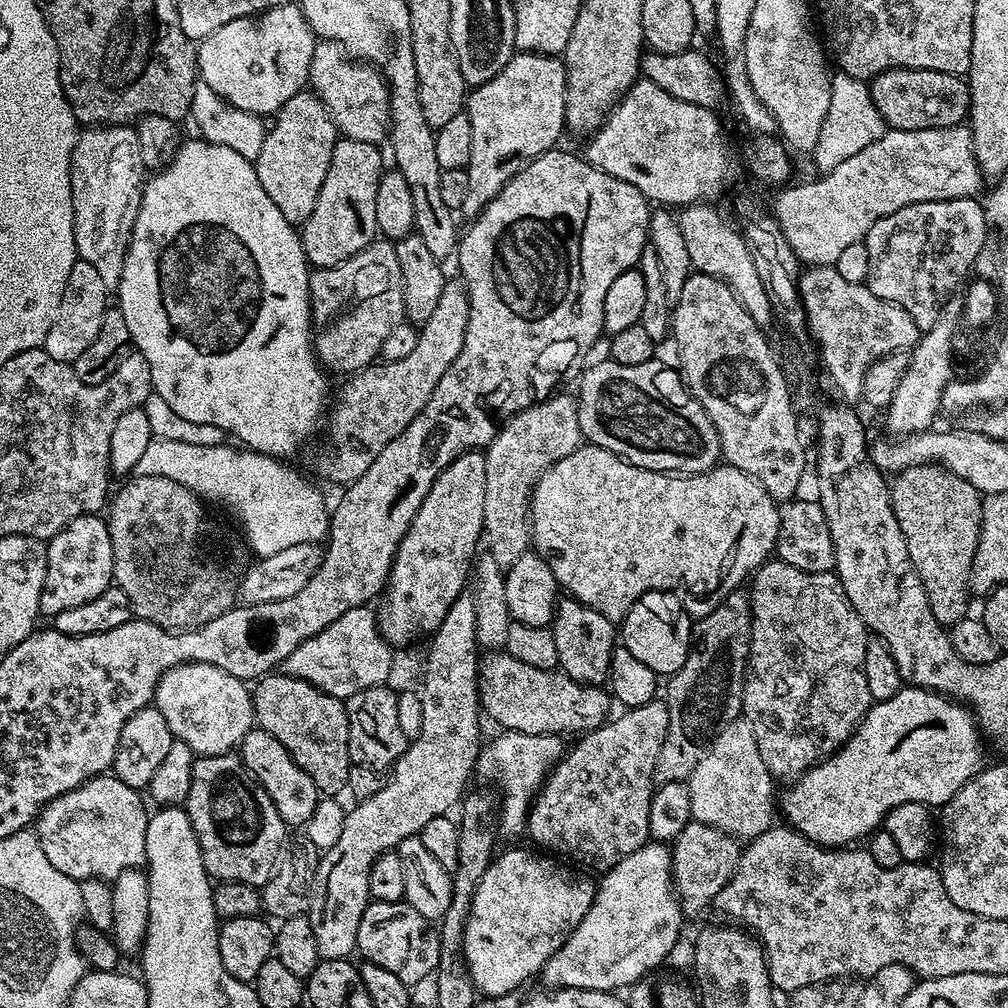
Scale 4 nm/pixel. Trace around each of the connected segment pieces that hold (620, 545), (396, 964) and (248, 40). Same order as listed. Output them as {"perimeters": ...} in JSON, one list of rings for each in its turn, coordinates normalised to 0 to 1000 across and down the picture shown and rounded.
{"perimeters":[[[[576,439],[562,454],[550,458],[536,472],[536,477],[528,485],[526,497],[526,536],[530,547],[546,562],[553,580],[560,583],[566,594],[577,597],[583,603],[593,605],[601,614],[608,617],[618,617],[625,601],[629,601],[642,587],[672,587],[675,590],[674,598],[680,607],[688,613],[704,609],[708,601],[715,599],[724,588],[731,586],[734,579],[745,572],[747,566],[754,563],[759,556],[769,549],[770,535],[772,534],[772,518],[774,517],[774,504],[771,497],[760,490],[760,486],[744,470],[732,466],[728,462],[717,458],[699,468],[686,470],[664,470],[641,466],[637,462],[629,462],[624,456],[618,456],[613,450],[601,446],[592,440]]],[[[369,895],[355,915],[353,944],[371,958],[379,958],[399,970],[407,978],[414,978],[428,969],[436,958],[436,924],[403,895]]],[[[284,2],[257,16],[224,22],[224,26],[216,26],[212,34],[197,41],[194,53],[196,75],[232,106],[266,117],[306,83],[308,58],[312,58],[314,43],[315,37],[311,34],[298,7]]]]}

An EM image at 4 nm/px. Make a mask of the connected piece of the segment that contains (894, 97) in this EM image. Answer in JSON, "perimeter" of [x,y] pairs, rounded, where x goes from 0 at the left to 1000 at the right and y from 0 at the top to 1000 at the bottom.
{"perimeter":[[[880,67],[863,80],[865,100],[871,105],[882,128],[919,129],[920,127],[946,127],[962,115],[962,93],[956,75],[938,73],[931,69],[910,67]]]}

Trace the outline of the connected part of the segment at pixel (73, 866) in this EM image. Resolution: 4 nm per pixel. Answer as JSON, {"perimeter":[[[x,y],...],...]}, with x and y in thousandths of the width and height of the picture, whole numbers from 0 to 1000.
{"perimeter":[[[111,769],[94,770],[73,785],[54,792],[34,814],[34,824],[42,843],[46,843],[46,851],[50,851],[50,856],[62,863],[62,867],[76,875],[89,871],[112,875],[122,864],[138,862],[144,856],[145,819],[149,809],[148,803],[143,803],[144,791],[139,791],[126,773],[118,774]]]}

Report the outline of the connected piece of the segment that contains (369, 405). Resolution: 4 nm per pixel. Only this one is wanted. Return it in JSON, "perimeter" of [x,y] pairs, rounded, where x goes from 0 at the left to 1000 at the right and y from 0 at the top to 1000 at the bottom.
{"perimeter":[[[445,277],[438,288],[438,296],[435,296],[431,312],[427,312],[416,326],[417,334],[411,348],[403,351],[403,355],[370,359],[342,376],[345,378],[338,383],[334,393],[332,390],[327,401],[329,418],[325,421],[325,433],[333,448],[321,456],[321,468],[331,479],[344,482],[359,474],[367,458],[371,458],[371,454],[375,454],[375,450],[379,450],[379,446],[383,446],[383,442],[411,419],[419,403],[427,399],[431,383],[438,379],[438,371],[442,371],[450,355],[454,355],[463,322],[464,292],[455,277]]]}

